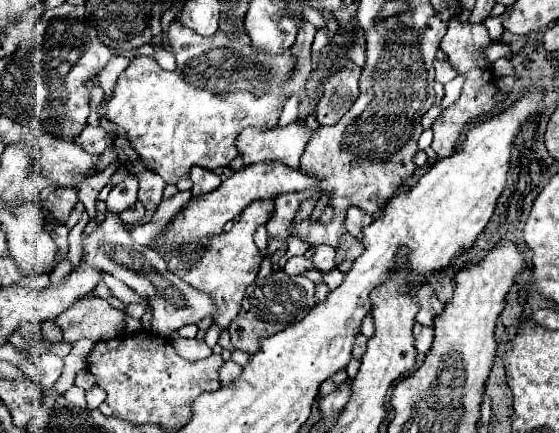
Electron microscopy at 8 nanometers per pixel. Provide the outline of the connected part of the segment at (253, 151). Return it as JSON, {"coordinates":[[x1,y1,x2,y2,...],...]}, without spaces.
{"coordinates":[[292,122,284,128,274,130,254,130,246,128,236,138,238,154,244,162,244,166,256,164,256,162,282,162,284,166,298,168,298,160,302,156,302,150,306,148,306,142,310,140,314,132,306,124]]}

